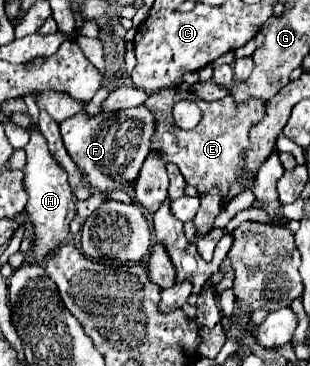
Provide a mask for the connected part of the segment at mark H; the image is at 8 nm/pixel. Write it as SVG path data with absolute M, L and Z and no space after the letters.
M29 130L31 138L27 146L23 148L27 154L27 164L23 168L23 186L29 194L29 202L25 212L29 214L29 220L35 230L35 260L43 262L47 254L51 254L59 244L63 244L69 236L69 222L75 216L75 202L73 202L73 190L67 182L67 170L59 166L59 162L51 156L47 148L47 140L43 138L41 130Z

